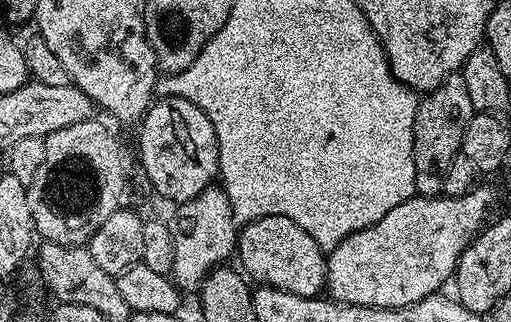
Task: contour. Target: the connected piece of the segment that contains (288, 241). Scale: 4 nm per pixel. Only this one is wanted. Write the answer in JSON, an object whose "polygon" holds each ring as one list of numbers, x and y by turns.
{"polygon":[[274,215,242,224,237,235,238,259,242,274,264,287,314,299,322,296,327,286,327,260,323,248,297,225,297,221,289,221,289,217]]}

